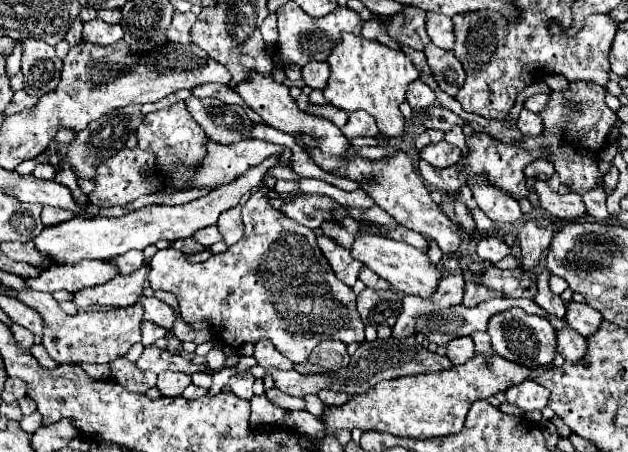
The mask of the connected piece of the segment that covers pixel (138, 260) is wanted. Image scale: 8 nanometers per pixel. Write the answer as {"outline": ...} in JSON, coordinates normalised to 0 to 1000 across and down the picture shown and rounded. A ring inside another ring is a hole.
{"outline":[[[204,555],[201,564],[182,569],[178,582],[188,582],[191,604],[213,604],[213,600],[220,600],[223,591],[232,591],[232,573],[229,573],[226,555]]]}

